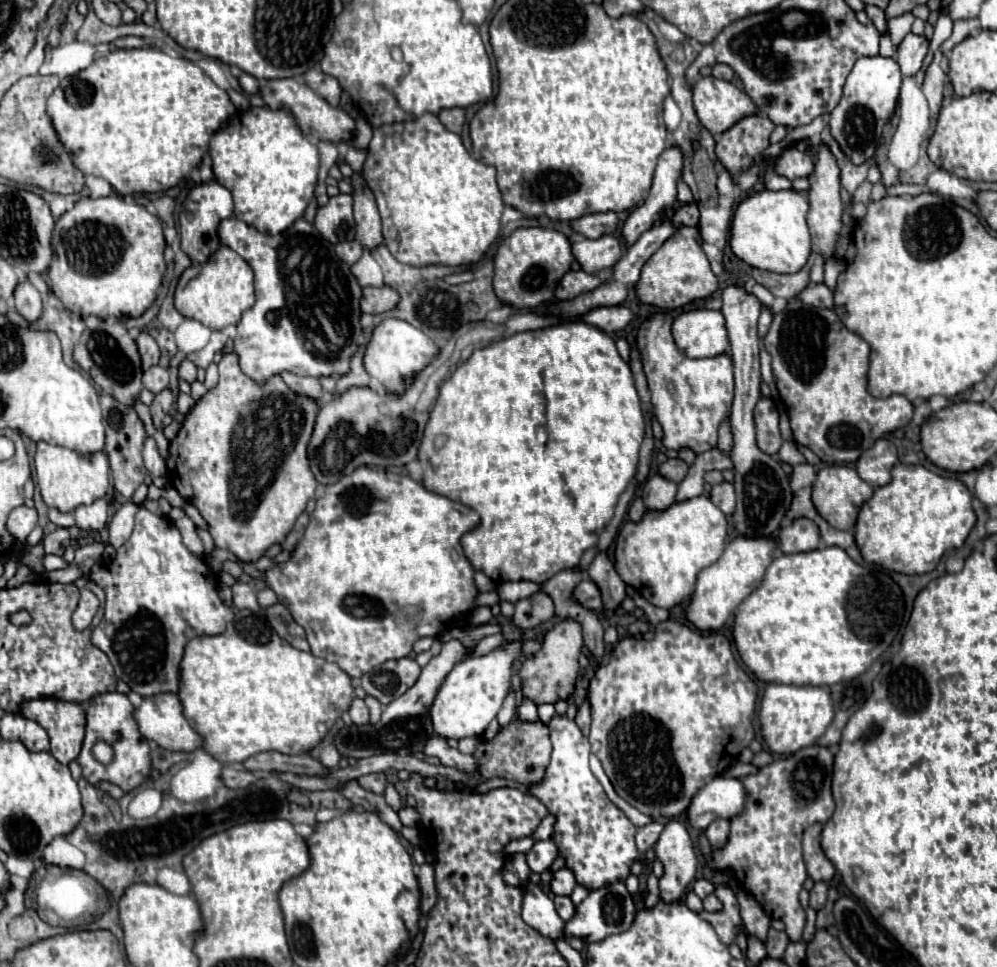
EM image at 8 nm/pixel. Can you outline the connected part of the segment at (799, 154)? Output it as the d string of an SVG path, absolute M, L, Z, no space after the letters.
M790 147L778 157L774 171L788 179L808 177L812 173L812 157L804 151L798 151L796 147Z

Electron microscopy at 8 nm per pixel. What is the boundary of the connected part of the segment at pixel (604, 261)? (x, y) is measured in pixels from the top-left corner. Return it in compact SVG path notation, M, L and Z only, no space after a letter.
M604 235L600 239L582 239L572 243L572 255L586 273L600 273L614 267L622 257L622 247L618 237Z

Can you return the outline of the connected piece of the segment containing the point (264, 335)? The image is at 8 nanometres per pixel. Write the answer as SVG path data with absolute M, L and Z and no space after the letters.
M228 217L220 221L218 237L222 245L236 251L254 271L256 303L242 315L238 323L238 335L234 339L234 351L240 357L242 371L258 381L282 371L294 371L296 375L314 377L348 373L348 361L358 349L358 341L362 337L362 327L358 323L358 301L362 297L362 287L352 275L350 265L338 259L334 245L322 239L322 235L318 235L318 231L304 219L298 219L284 233L268 235L236 217Z

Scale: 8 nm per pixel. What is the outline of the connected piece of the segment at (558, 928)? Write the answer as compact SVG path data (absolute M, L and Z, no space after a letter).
M530 881L522 887L522 919L550 939L564 939L564 921L554 911L552 899Z

